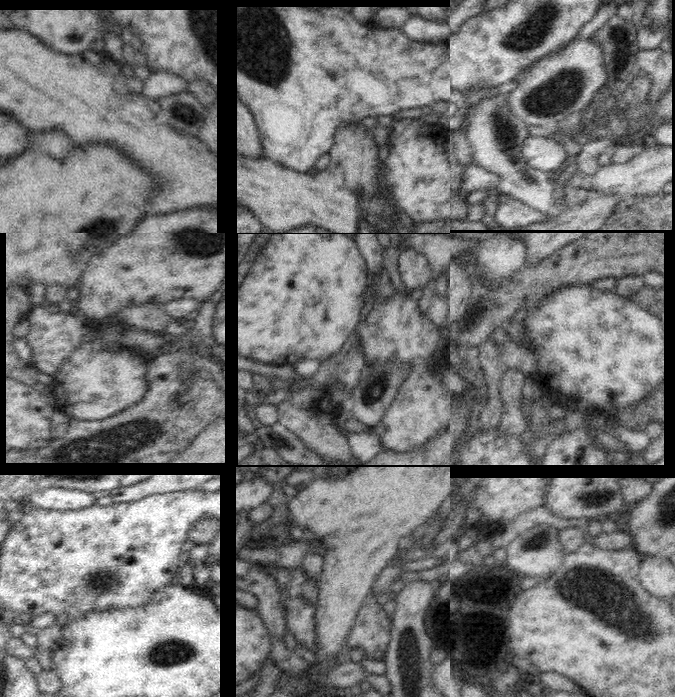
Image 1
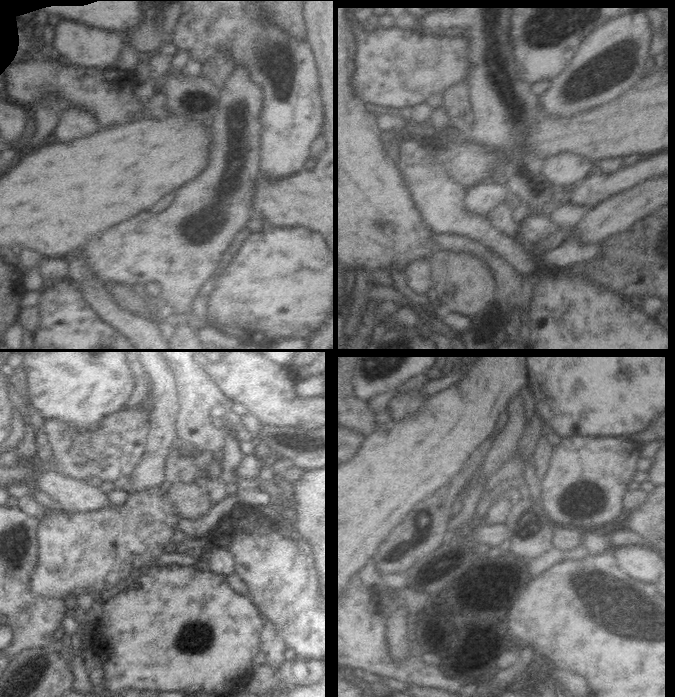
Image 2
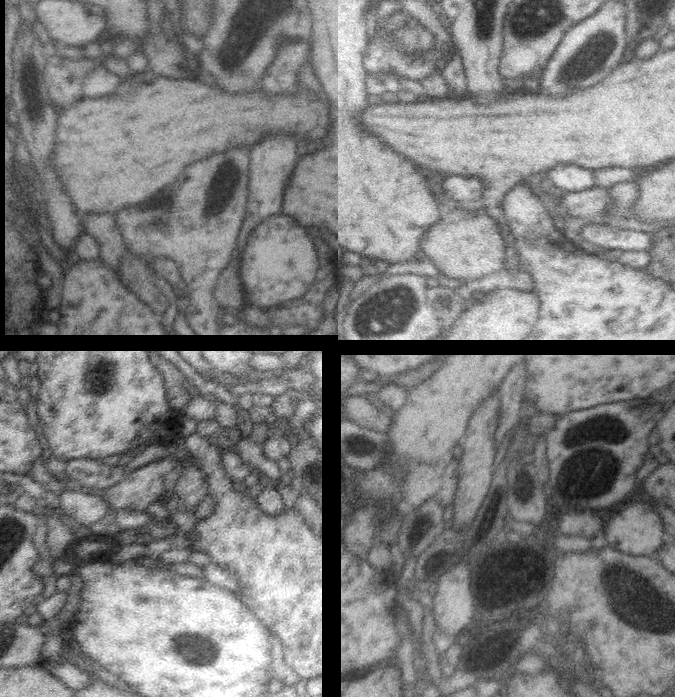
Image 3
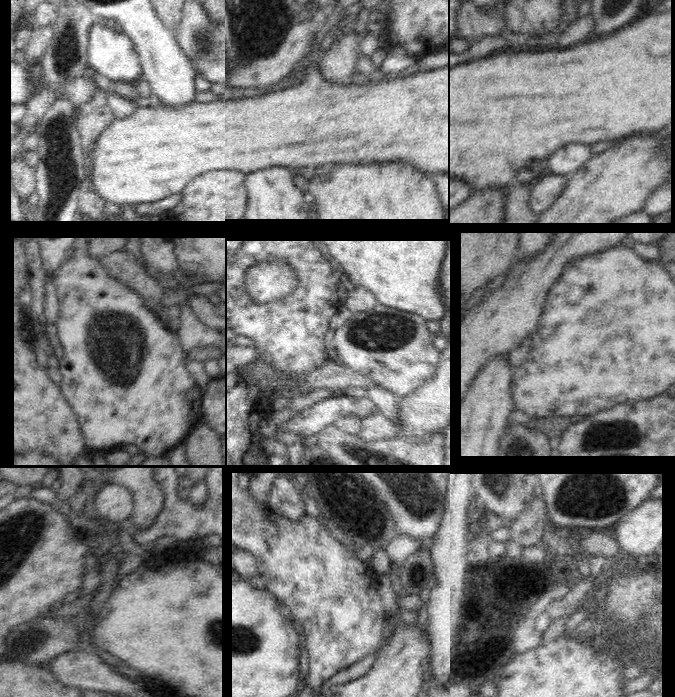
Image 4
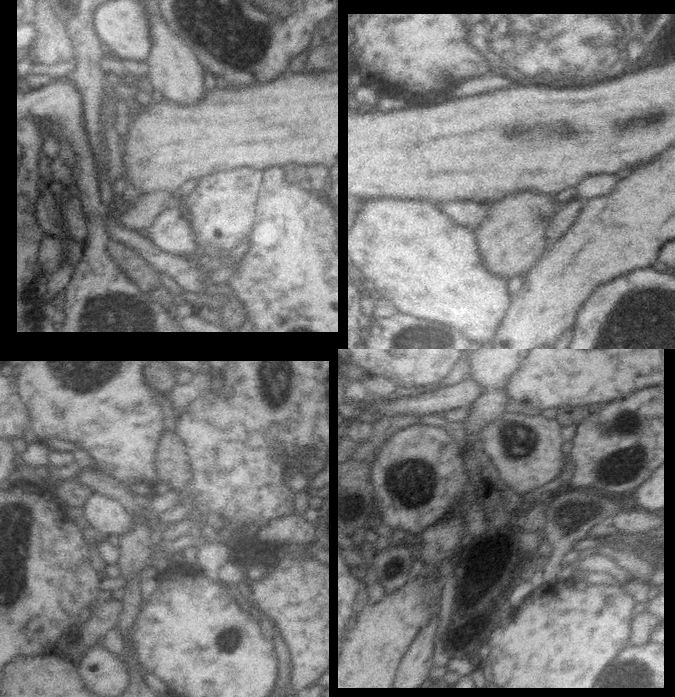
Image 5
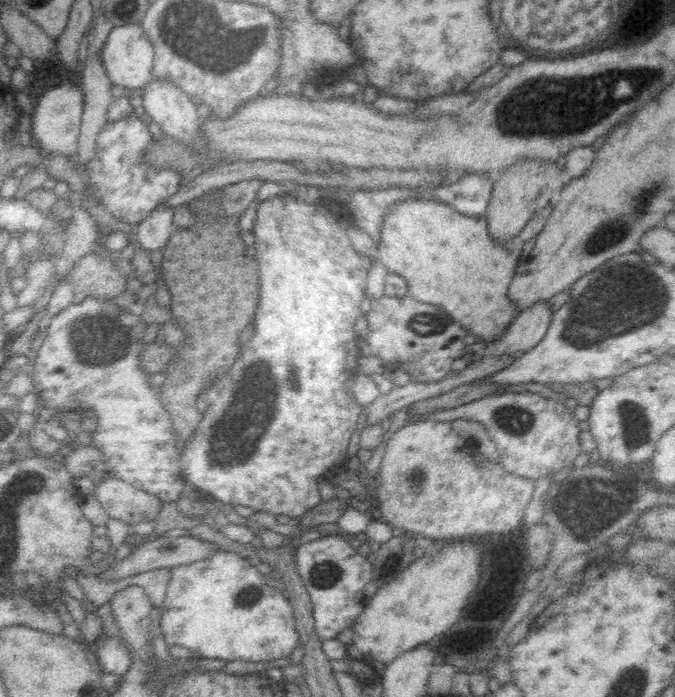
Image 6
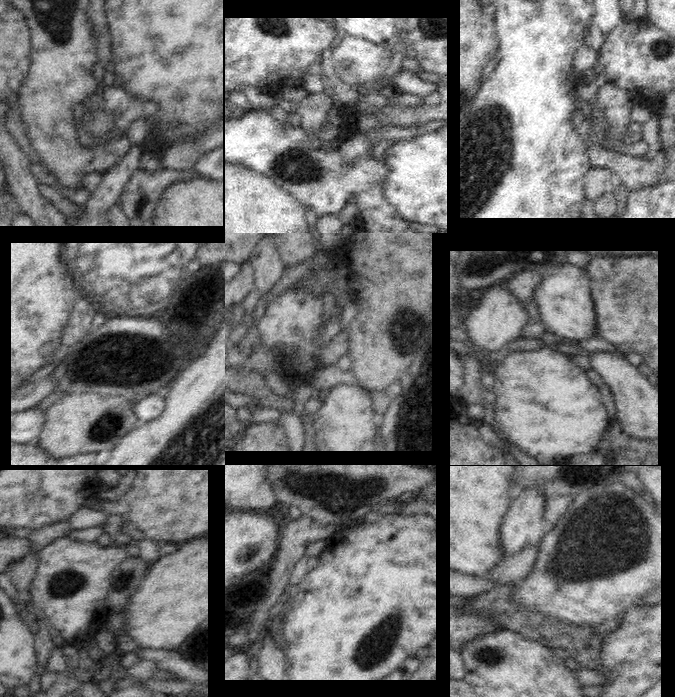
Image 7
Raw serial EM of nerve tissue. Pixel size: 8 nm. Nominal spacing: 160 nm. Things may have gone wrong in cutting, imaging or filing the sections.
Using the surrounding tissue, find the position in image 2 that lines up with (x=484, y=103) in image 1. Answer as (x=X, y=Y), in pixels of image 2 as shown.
(x=501, y=108)

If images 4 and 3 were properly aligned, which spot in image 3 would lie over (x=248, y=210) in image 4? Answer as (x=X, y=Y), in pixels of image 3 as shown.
(x=254, y=208)

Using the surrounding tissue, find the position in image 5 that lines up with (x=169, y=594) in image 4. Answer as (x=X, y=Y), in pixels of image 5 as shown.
(x=172, y=606)

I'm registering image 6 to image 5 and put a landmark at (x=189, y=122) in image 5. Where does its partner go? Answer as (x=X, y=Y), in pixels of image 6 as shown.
(x=172, y=135)

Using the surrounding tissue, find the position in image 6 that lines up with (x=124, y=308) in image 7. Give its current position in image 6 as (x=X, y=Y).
(x=556, y=48)

